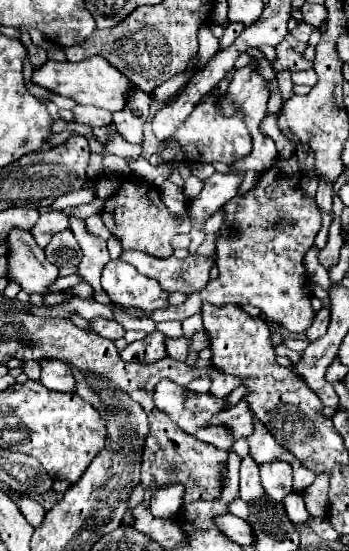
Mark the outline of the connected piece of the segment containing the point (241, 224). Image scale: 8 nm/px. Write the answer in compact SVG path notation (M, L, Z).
M291 156L289 160L277 158L275 164L259 176L257 184L249 192L239 192L233 200L229 200L223 206L223 212L225 212L223 224L227 224L233 230L233 236L229 236L229 238L217 236L215 264L219 268L219 278L211 280L201 292L191 294L179 306L169 306L165 310L155 310L151 316L147 316L145 312L141 312L137 308L131 308L131 306L129 308L119 306L119 308L125 310L127 314L131 314L133 318L151 318L153 322L165 322L165 320L179 320L181 322L181 320L185 320L193 314L199 314L201 312L201 302L213 302L217 306L221 306L221 304L239 304L239 306L253 304L269 320L281 324L289 332L295 332L295 334L305 332L305 326L311 324L315 312L311 310L309 294L305 294L305 290L303 290L303 286L307 282L307 272L303 268L303 256L313 246L313 238L317 236L317 232L321 228L321 212L319 212L315 200L309 198L303 192L301 176L303 174L299 170L297 156Z

